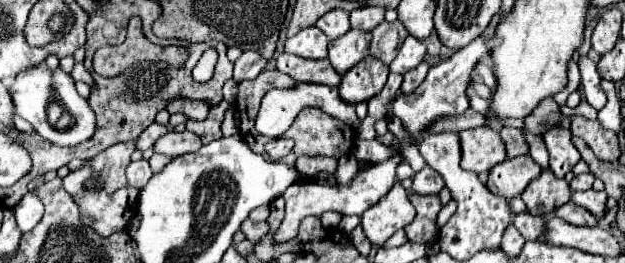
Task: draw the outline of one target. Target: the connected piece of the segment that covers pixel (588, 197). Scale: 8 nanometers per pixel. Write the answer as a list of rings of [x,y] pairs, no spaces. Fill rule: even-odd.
[[[593,189],[579,191],[579,193],[573,193],[573,201],[577,205],[585,207],[587,211],[591,211],[597,217],[597,221],[601,221],[605,217],[605,211],[607,211],[607,207],[605,207],[605,203],[607,203],[605,191],[601,191],[601,193],[593,191]]]

